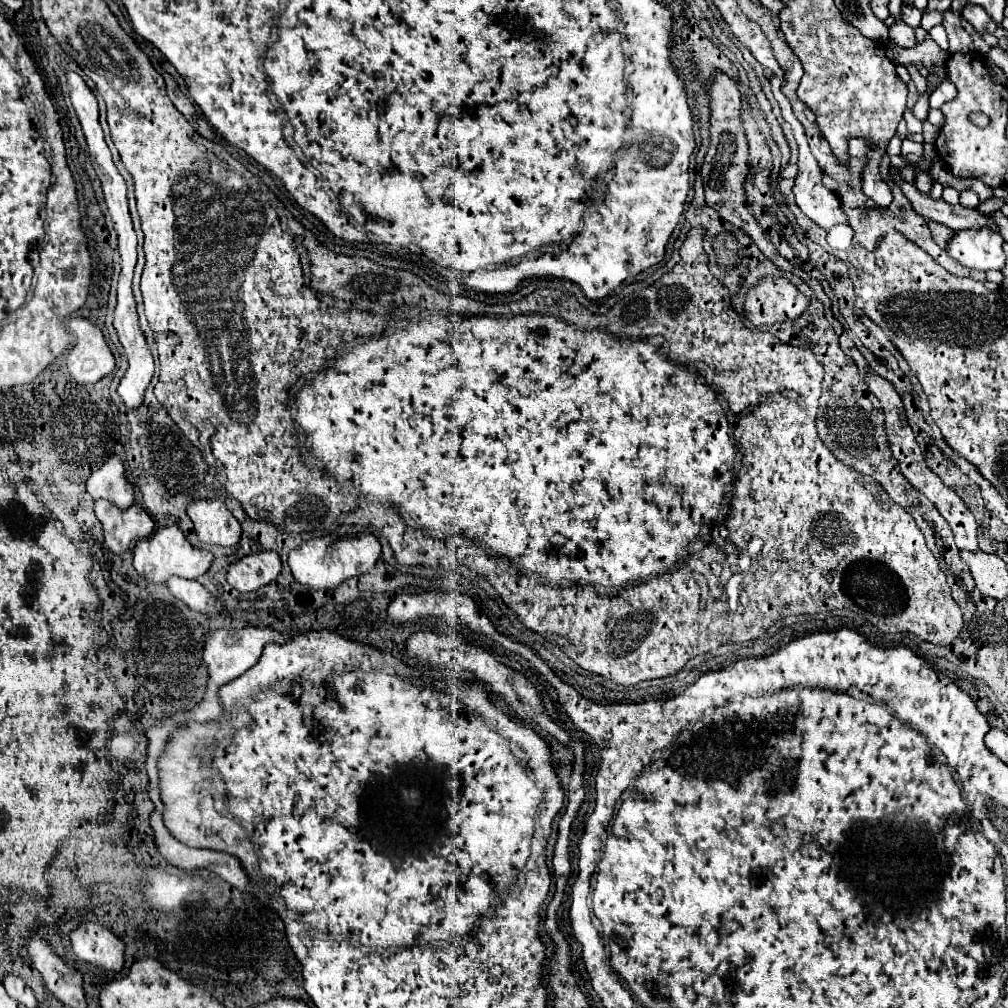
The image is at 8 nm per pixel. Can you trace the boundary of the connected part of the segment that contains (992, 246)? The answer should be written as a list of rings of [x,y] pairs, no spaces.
[[[960,230],[948,244],[948,254],[972,270],[1002,270],[1004,238],[992,230]]]

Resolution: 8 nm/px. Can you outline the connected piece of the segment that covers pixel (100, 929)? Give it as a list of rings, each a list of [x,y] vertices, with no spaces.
[[[78,924],[70,934],[70,942],[80,962],[90,962],[106,970],[122,970],[124,966],[124,942],[102,924]]]

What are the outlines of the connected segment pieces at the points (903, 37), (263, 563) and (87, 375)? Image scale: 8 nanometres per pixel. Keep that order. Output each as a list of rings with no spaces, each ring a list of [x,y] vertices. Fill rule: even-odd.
[[[898,20],[896,24],[890,26],[890,40],[902,48],[912,48],[912,46],[916,46],[914,28],[910,28],[906,22]]]
[[[264,550],[248,554],[238,562],[234,562],[228,568],[226,580],[232,588],[240,592],[252,592],[272,582],[280,574],[280,570],[282,570],[280,556],[274,550]]]
[[[70,318],[68,328],[76,336],[76,344],[68,352],[68,372],[80,384],[94,384],[110,374],[116,366],[114,354],[98,326],[86,318]]]

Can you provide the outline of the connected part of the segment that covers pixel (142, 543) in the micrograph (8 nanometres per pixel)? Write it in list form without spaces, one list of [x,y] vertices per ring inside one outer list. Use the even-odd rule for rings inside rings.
[[[164,526],[158,528],[152,536],[138,540],[136,548],[134,548],[134,568],[140,576],[144,576],[150,582],[156,584],[164,584],[172,574],[194,580],[200,574],[204,574],[212,564],[212,554],[200,548],[194,548],[188,538],[182,534],[182,530],[178,526]]]

